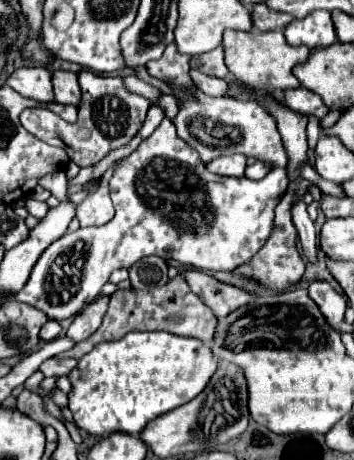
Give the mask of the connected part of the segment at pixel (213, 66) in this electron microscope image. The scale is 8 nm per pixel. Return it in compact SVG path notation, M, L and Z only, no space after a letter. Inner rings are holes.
M215 47L213 51L207 51L203 55L195 55L191 57L191 67L203 71L205 75L213 75L213 77L227 77L227 67L223 63L223 47Z

